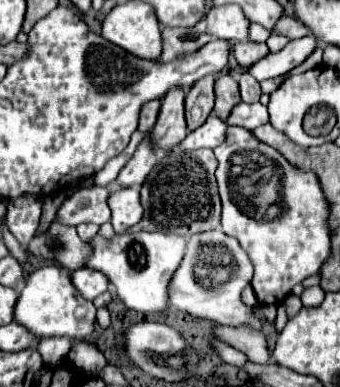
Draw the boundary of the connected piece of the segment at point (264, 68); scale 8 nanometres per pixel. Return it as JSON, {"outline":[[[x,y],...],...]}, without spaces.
{"outline":[[[309,34],[301,40],[293,40],[289,42],[283,50],[275,52],[275,54],[267,54],[265,58],[261,58],[259,62],[255,62],[253,66],[245,68],[247,74],[251,74],[255,80],[267,80],[267,78],[277,78],[283,76],[287,72],[291,72],[295,66],[299,66],[313,50],[317,48],[315,38]]]}

